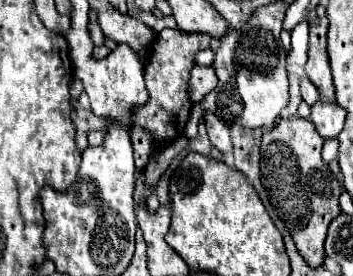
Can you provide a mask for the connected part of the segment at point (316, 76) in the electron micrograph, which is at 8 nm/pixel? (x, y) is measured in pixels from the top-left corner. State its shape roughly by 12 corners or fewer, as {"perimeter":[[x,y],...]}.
{"perimeter":[[326,18],[310,22],[306,74],[322,100],[334,102]]}

